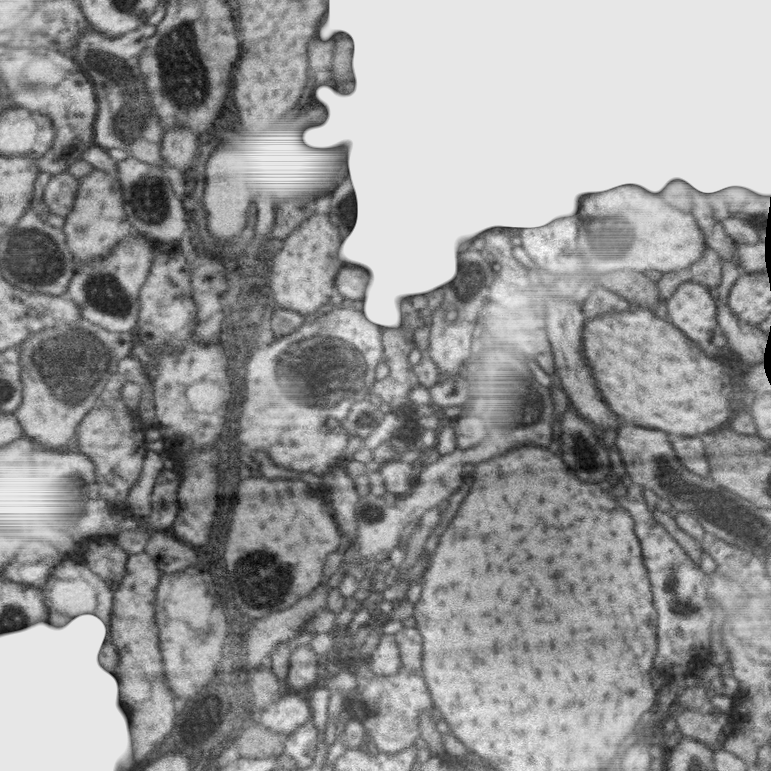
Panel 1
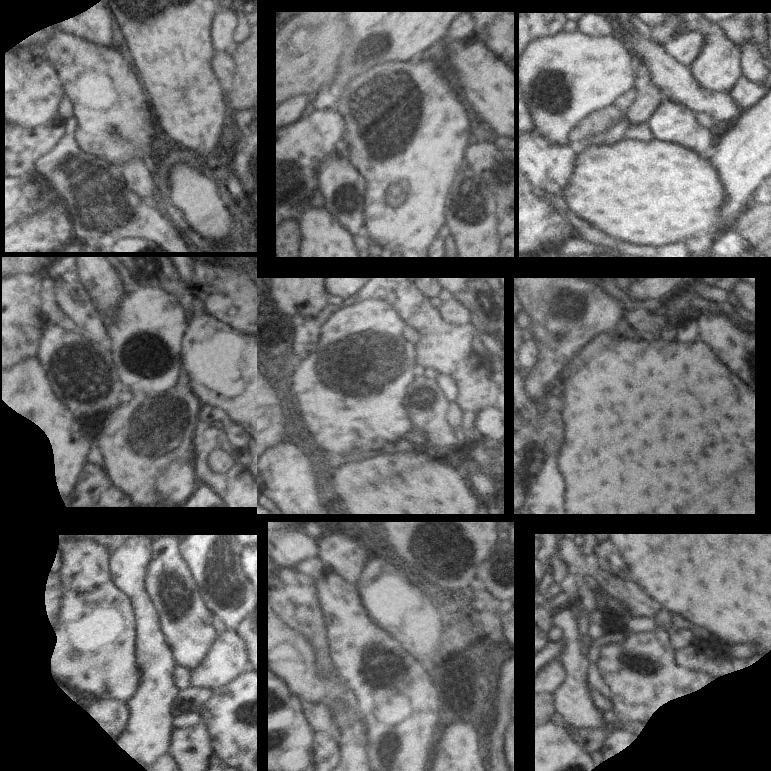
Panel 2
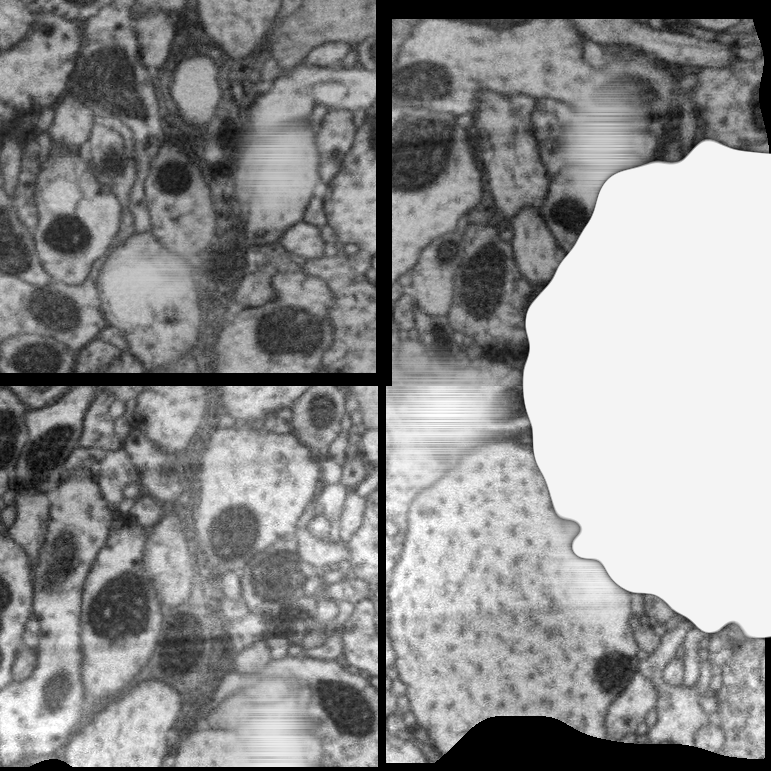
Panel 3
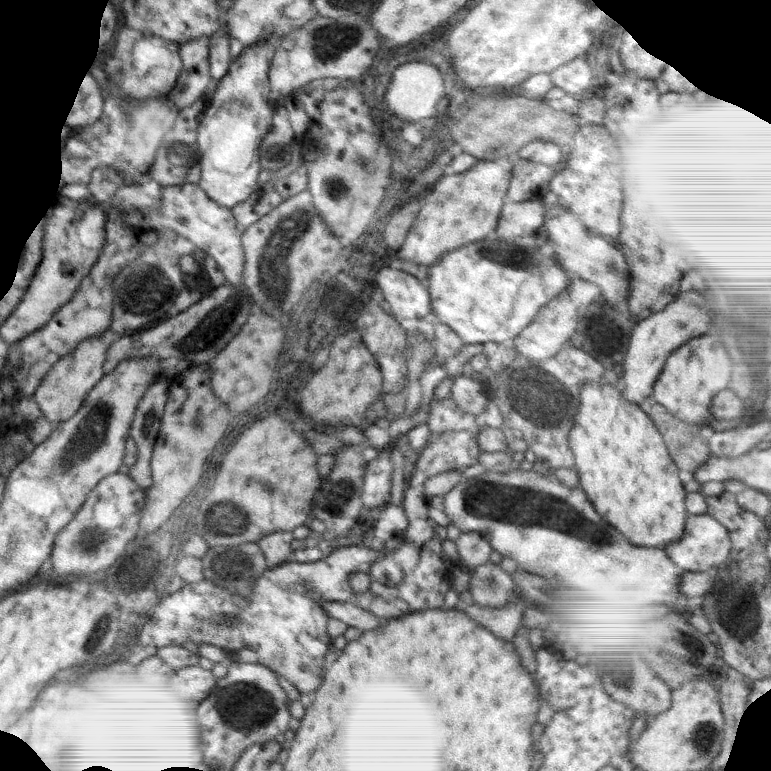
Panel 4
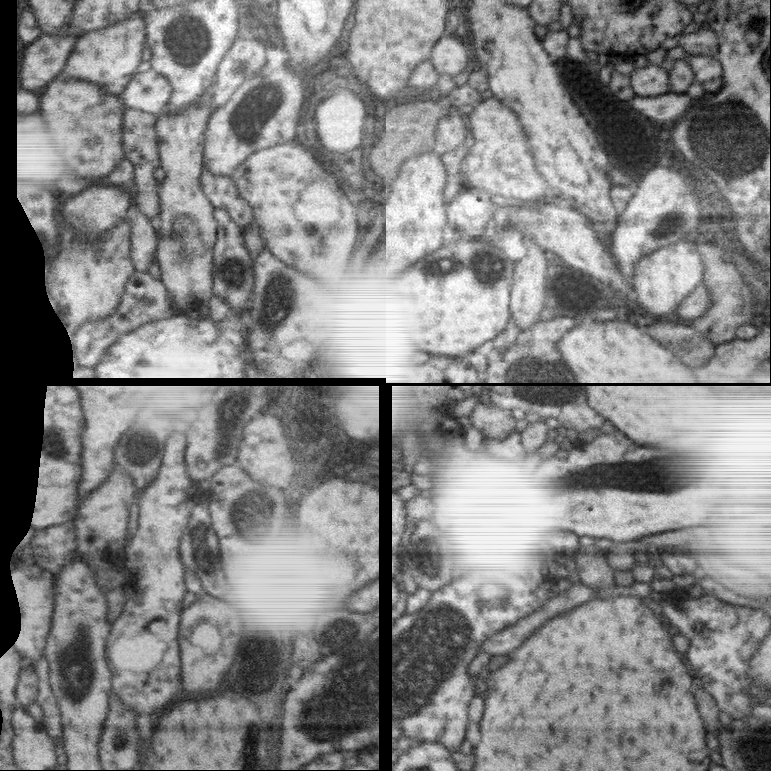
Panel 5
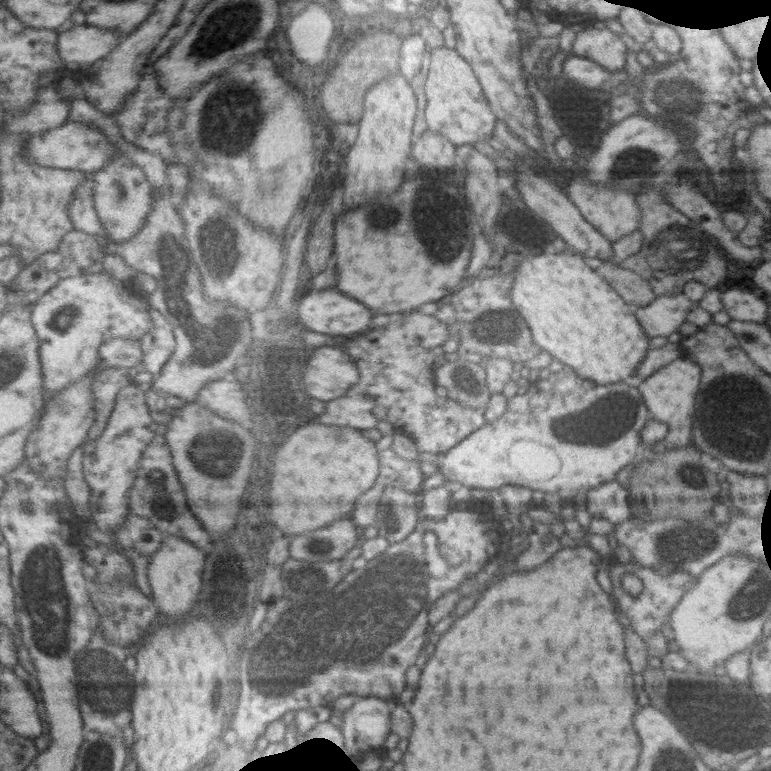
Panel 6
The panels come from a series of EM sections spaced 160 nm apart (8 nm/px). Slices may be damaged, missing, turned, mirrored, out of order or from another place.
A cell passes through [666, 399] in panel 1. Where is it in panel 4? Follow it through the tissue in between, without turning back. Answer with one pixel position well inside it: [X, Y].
[622, 460]

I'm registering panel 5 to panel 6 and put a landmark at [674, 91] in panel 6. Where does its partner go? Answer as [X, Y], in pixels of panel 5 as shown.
[725, 127]

